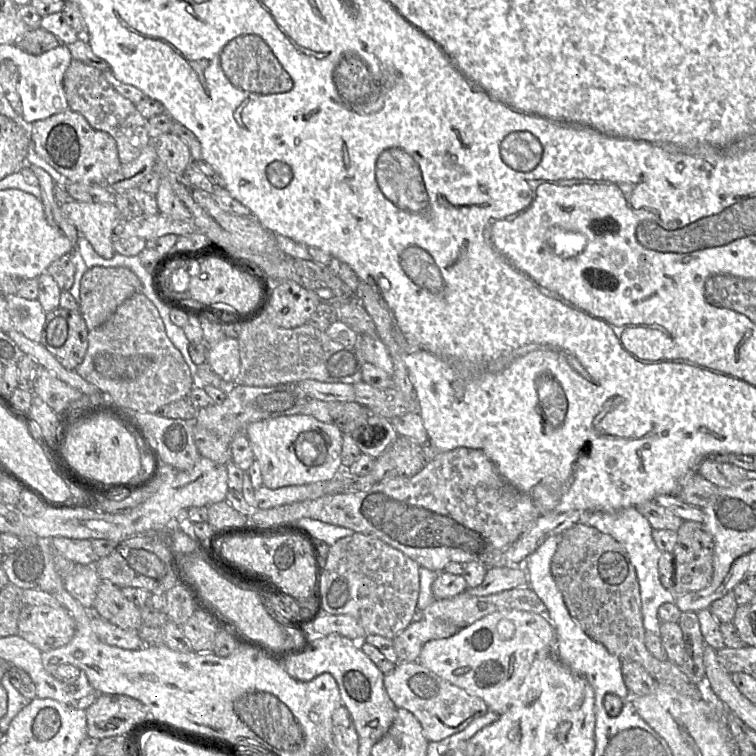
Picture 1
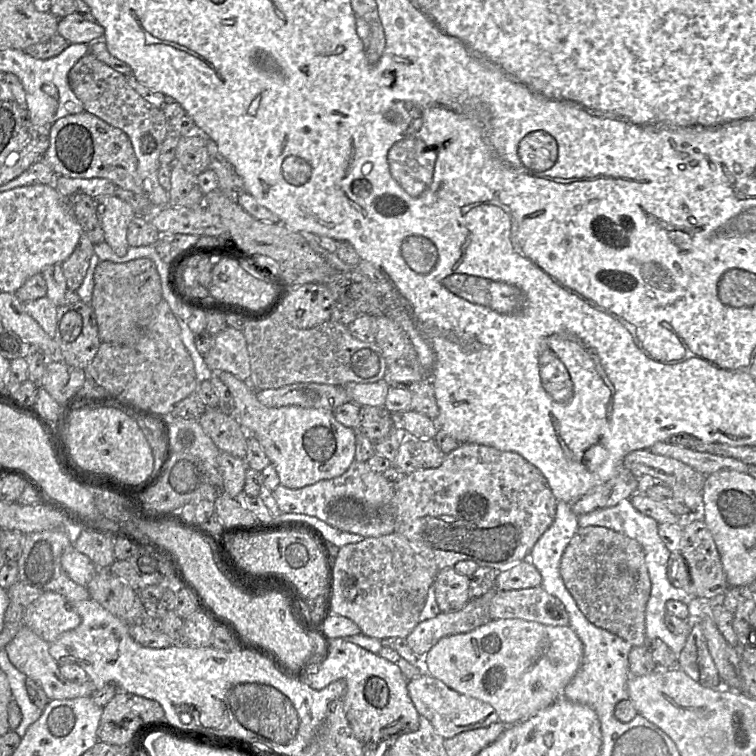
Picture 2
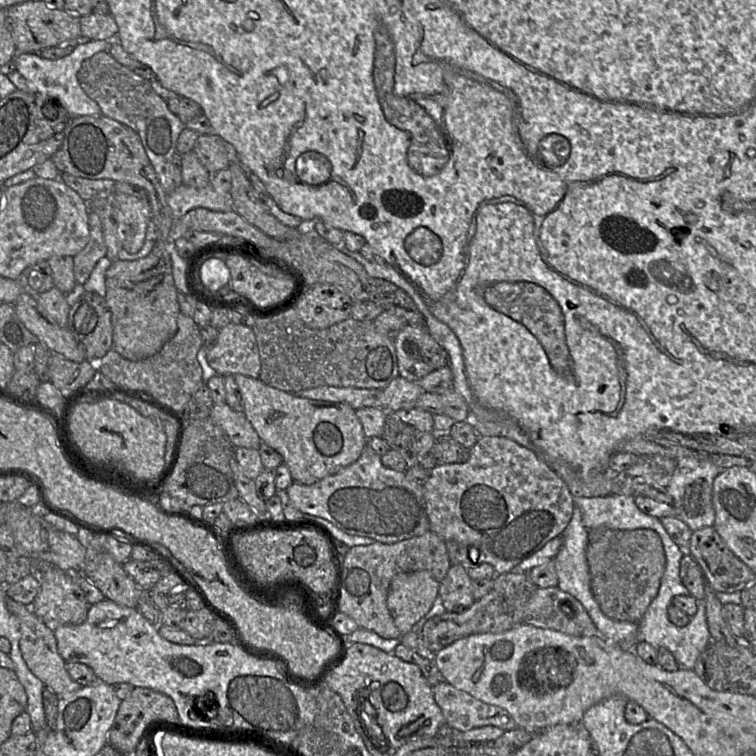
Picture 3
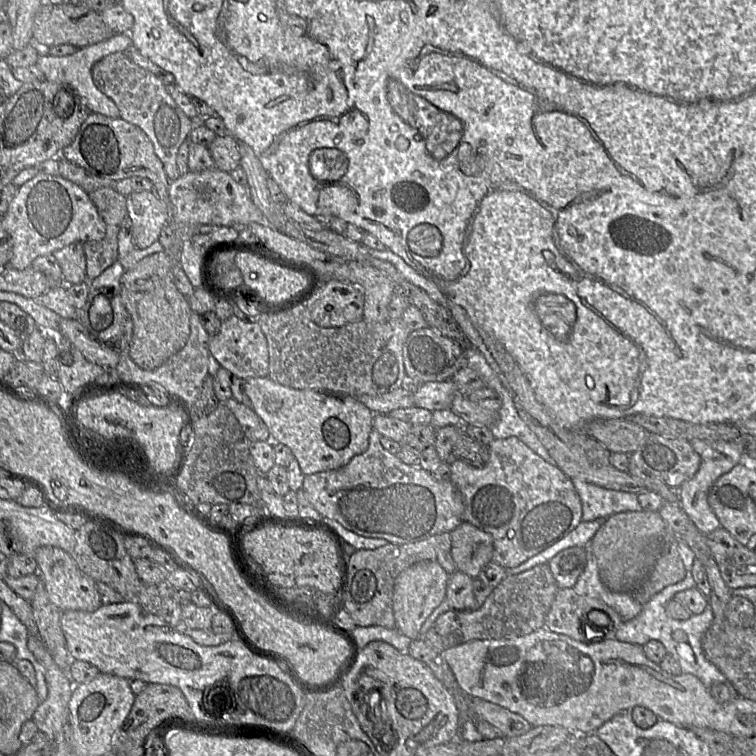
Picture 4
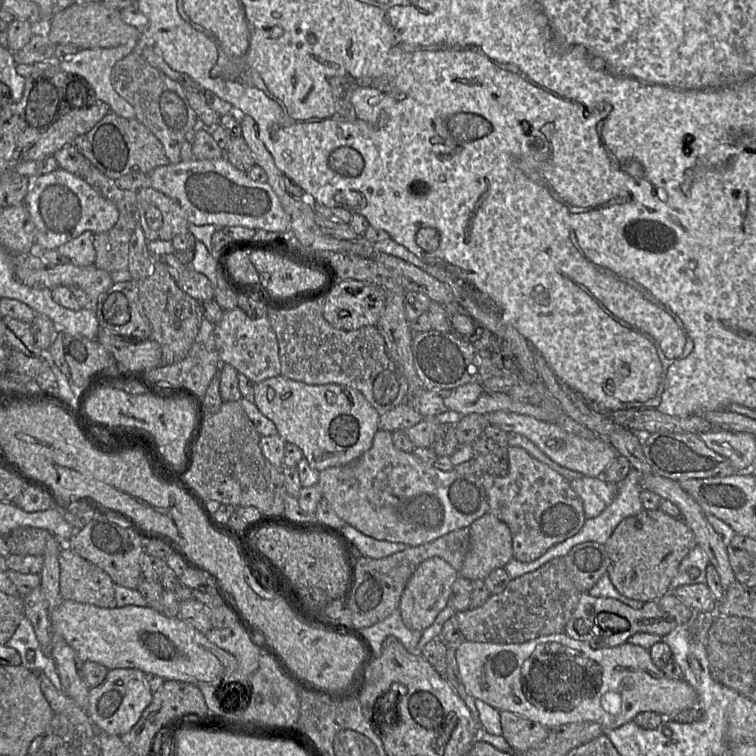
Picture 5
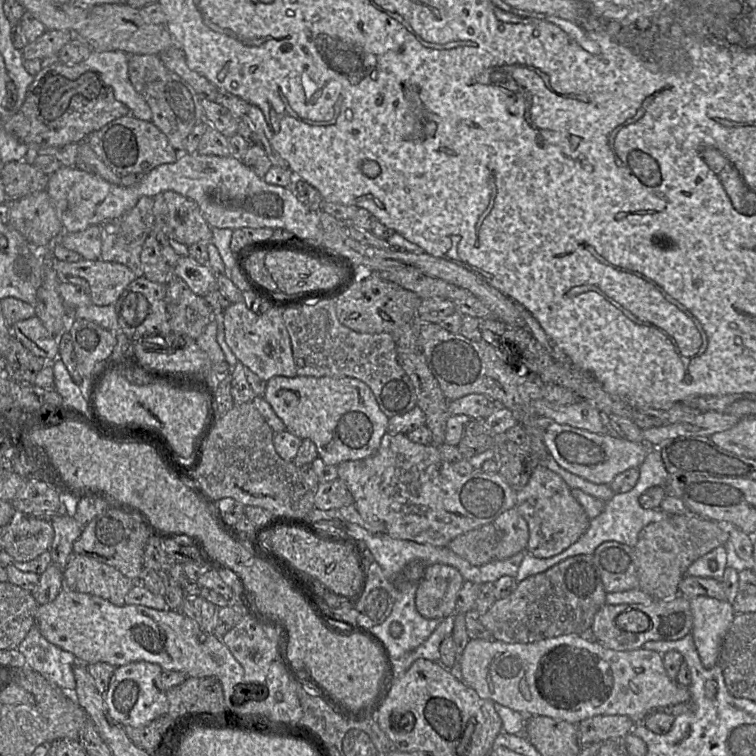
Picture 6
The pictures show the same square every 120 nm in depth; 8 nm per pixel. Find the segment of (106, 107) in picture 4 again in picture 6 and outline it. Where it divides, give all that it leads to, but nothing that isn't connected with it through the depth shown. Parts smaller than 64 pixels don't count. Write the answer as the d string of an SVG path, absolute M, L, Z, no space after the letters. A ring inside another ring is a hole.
M92 51L82 63L97 72L112 88L117 101L126 105L133 117L151 121L152 113L145 99L134 89L128 75L128 54L122 51Z

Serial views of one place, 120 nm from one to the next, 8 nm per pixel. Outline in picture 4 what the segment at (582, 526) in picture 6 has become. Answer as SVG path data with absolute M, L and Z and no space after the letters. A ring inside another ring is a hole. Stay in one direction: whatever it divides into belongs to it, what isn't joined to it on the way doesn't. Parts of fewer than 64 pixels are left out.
M509 437L505 439L494 439L488 445L488 450L489 460L482 468L476 468L475 466L458 459L451 459L448 462L450 466L449 480L458 489L462 496L464 503L464 511L462 516L463 522L468 522L490 534L493 539L492 562L502 566L505 569L510 569L524 563L531 557L551 547L575 529L582 521L582 505L571 479L567 477L556 465L551 465L546 462L518 438Z

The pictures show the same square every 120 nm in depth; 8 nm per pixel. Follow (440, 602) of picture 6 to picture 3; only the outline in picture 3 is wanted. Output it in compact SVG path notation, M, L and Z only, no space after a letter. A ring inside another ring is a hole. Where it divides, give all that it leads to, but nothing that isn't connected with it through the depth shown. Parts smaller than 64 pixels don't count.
M426 570L400 573L392 579L387 595L387 607L401 635L411 632L413 626L431 609L439 595L439 586L440 582Z

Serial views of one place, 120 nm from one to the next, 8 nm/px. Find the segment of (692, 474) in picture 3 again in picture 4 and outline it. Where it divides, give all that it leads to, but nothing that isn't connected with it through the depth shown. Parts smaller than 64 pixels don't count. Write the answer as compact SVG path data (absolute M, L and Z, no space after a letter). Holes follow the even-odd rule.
M693 439L690 443L695 452L699 454L701 463L694 477L685 481L677 488L679 506L697 529L703 534L708 535L721 527L717 516L708 503L710 488L718 478L728 473L733 467L740 463L743 451L741 447L734 442Z

